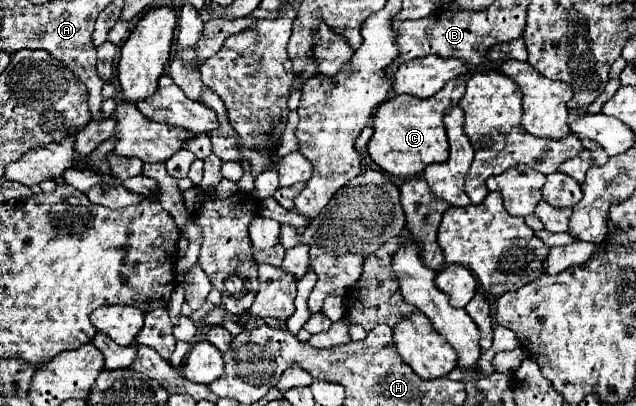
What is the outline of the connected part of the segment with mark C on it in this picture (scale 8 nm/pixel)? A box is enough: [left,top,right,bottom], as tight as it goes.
[367,78,465,180]

